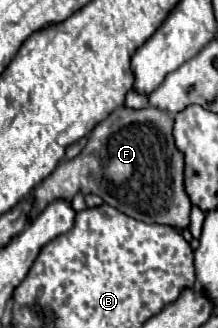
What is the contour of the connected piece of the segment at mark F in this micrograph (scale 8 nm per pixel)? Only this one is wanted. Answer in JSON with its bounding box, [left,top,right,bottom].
[30,107,192,229]

